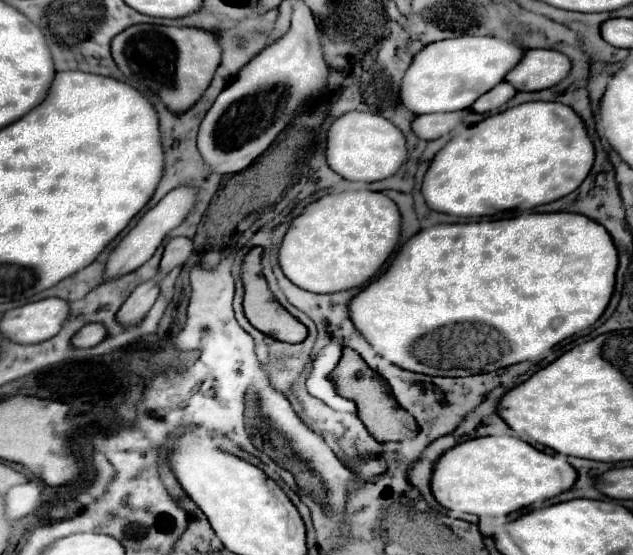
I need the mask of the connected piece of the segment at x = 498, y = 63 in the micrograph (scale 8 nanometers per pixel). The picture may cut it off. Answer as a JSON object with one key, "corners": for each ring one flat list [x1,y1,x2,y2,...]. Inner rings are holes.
{"corners":[[459,36,431,42,413,56,401,86,399,100,413,114,455,112,469,108,481,94,505,80,505,74,521,60,523,48,491,36]]}

